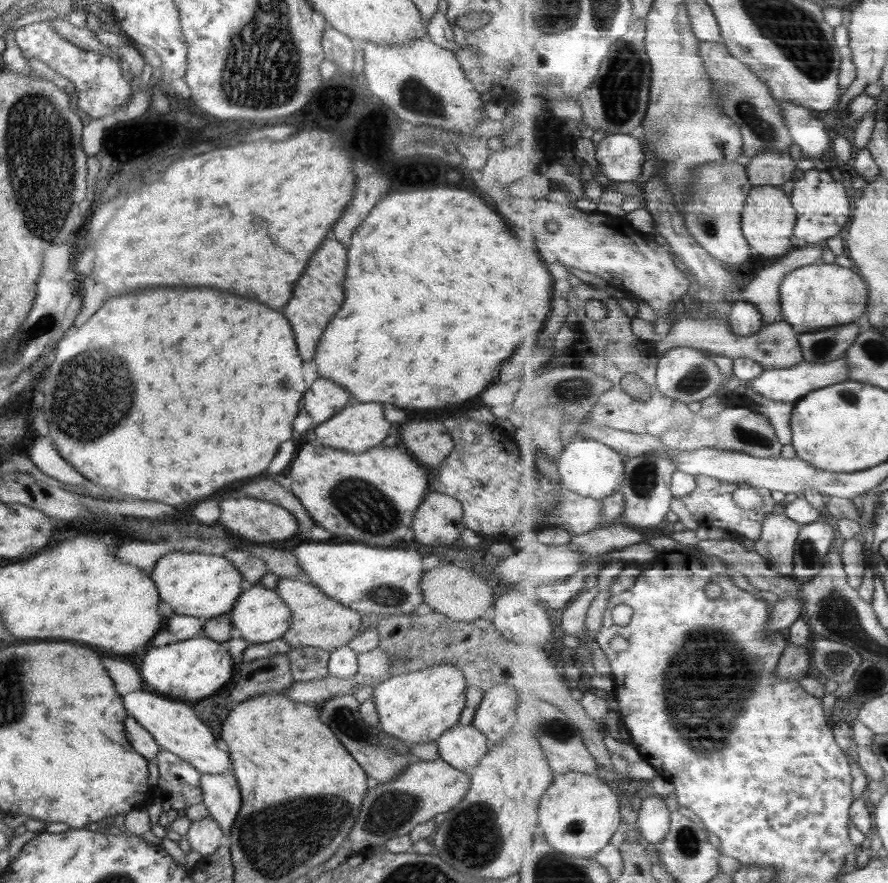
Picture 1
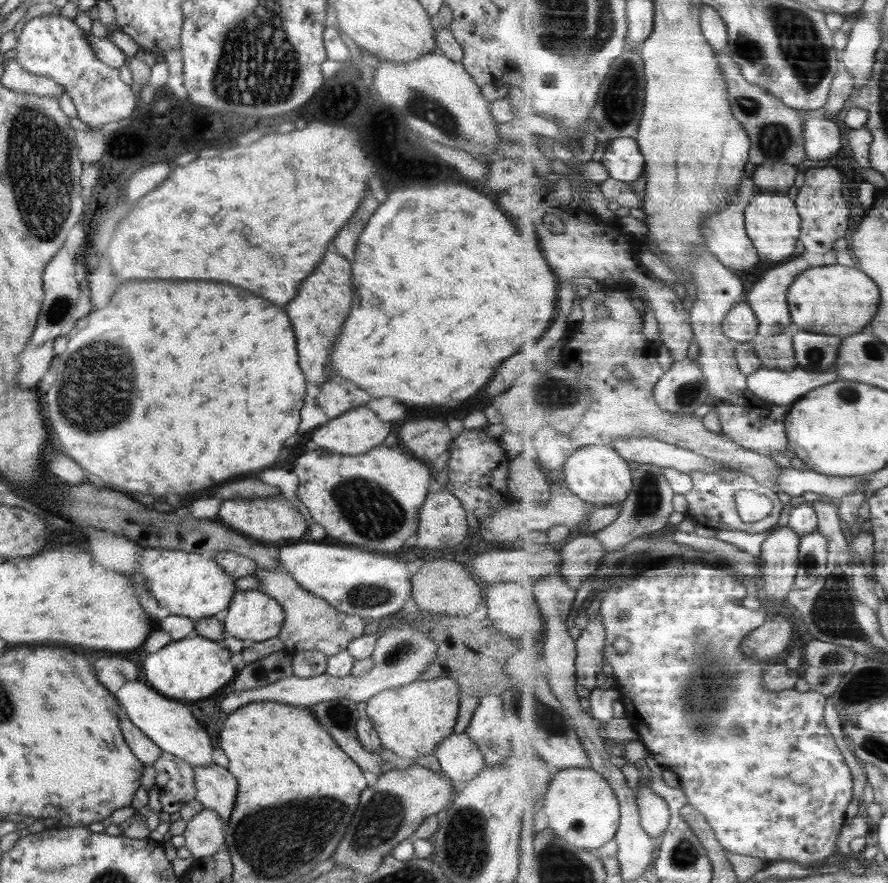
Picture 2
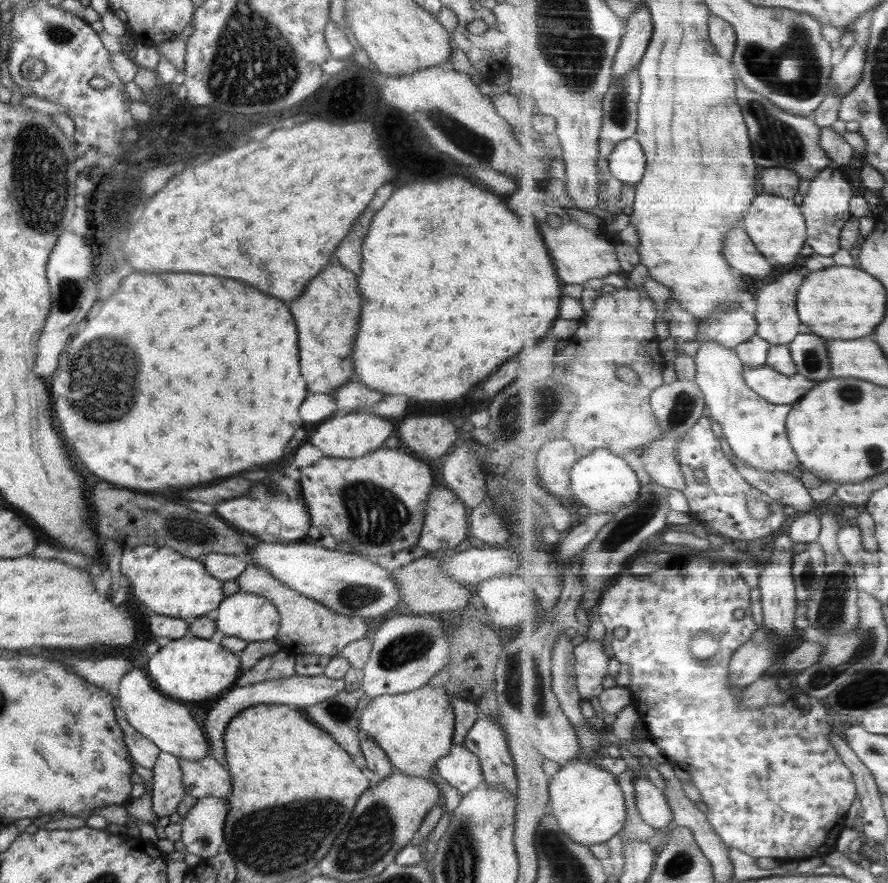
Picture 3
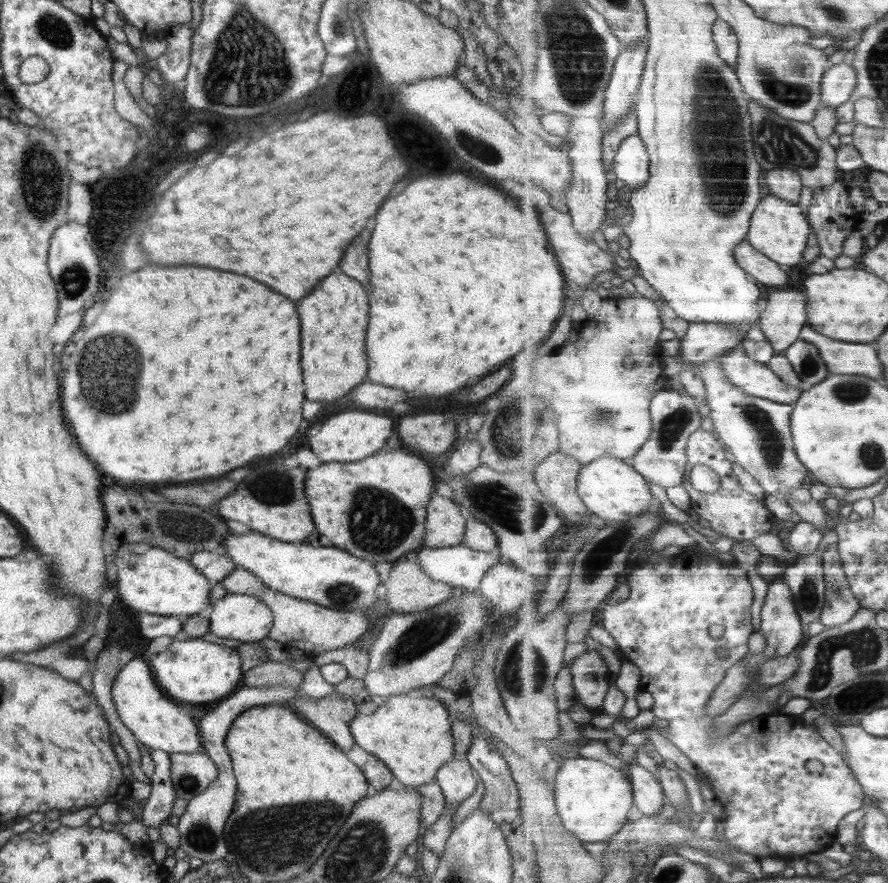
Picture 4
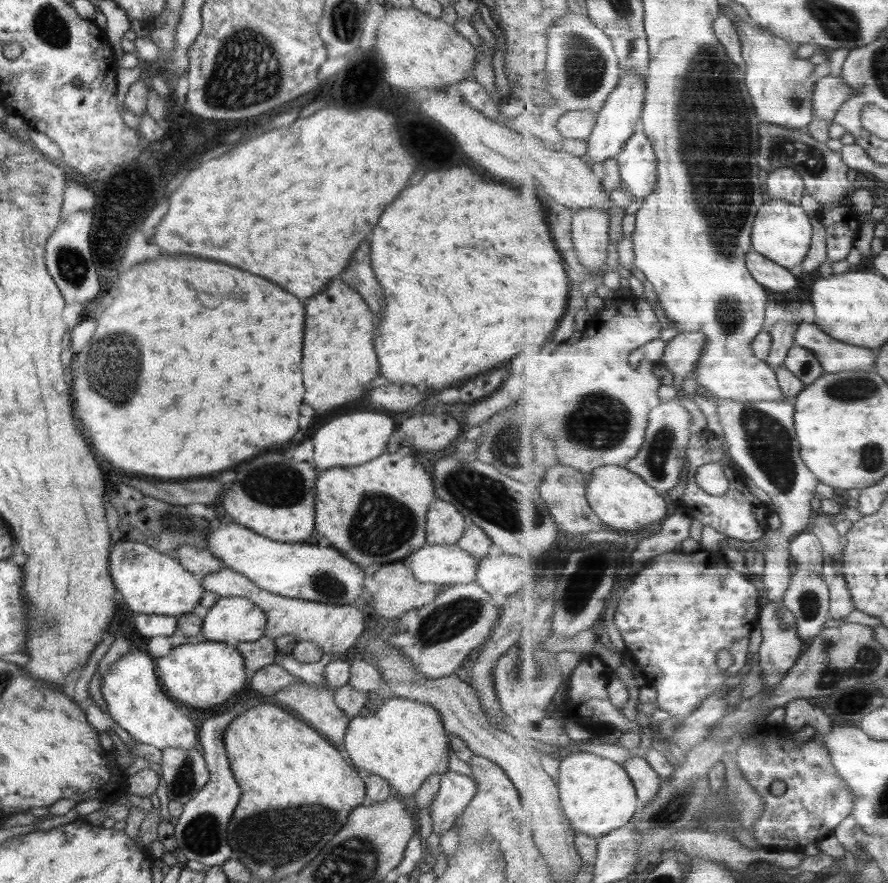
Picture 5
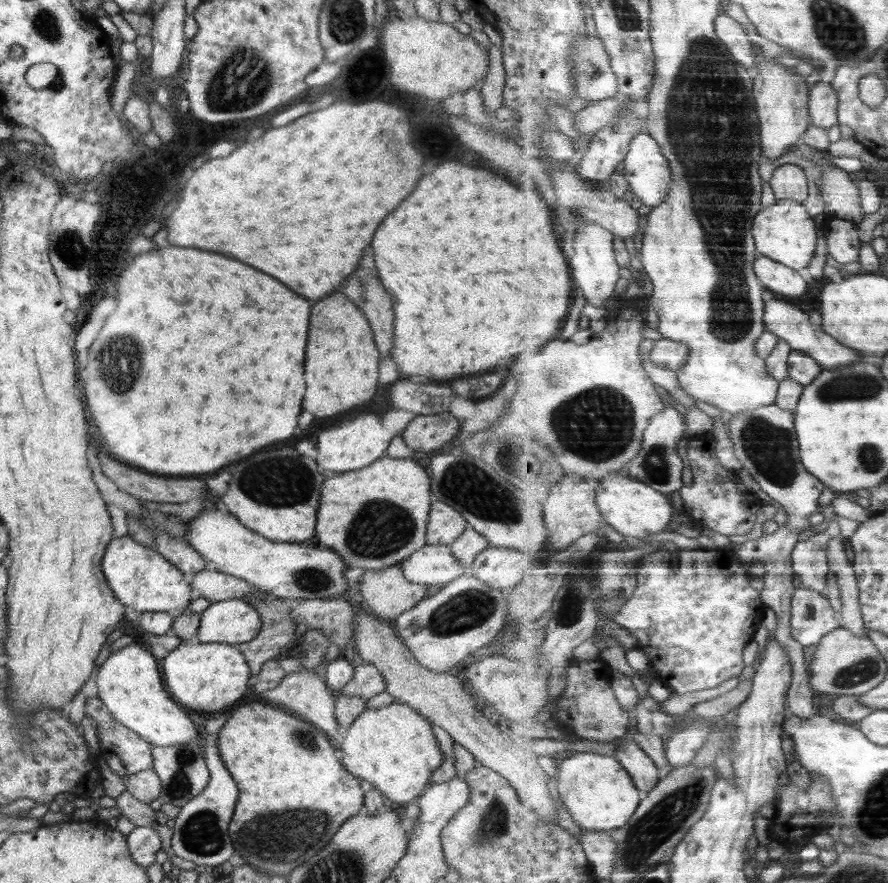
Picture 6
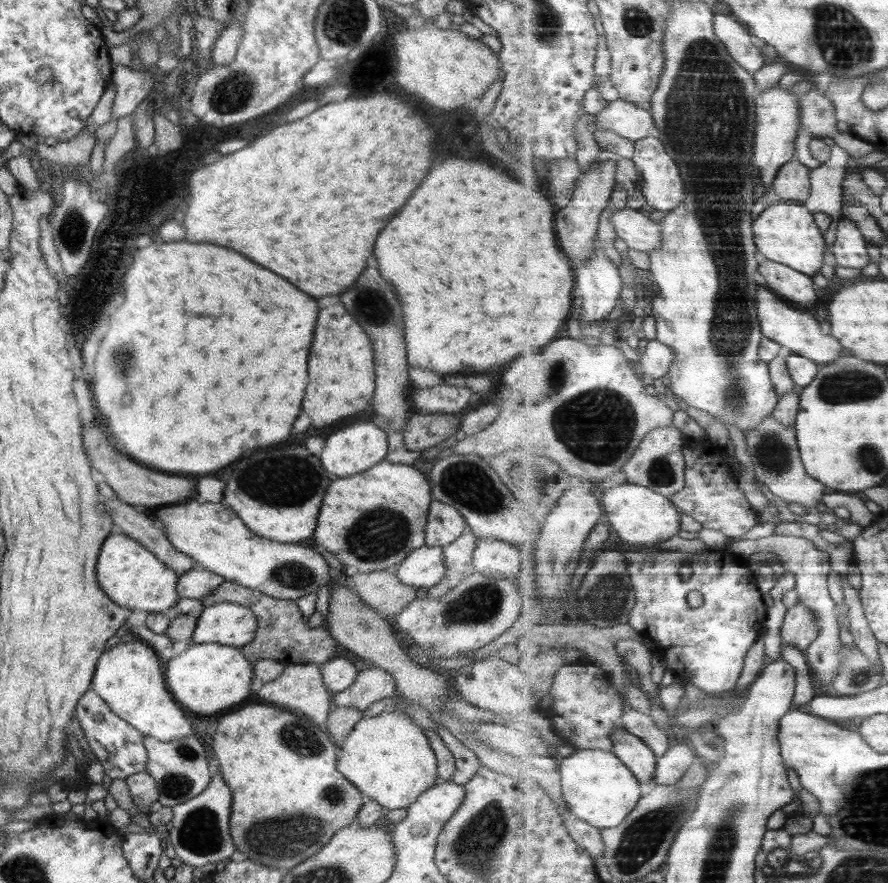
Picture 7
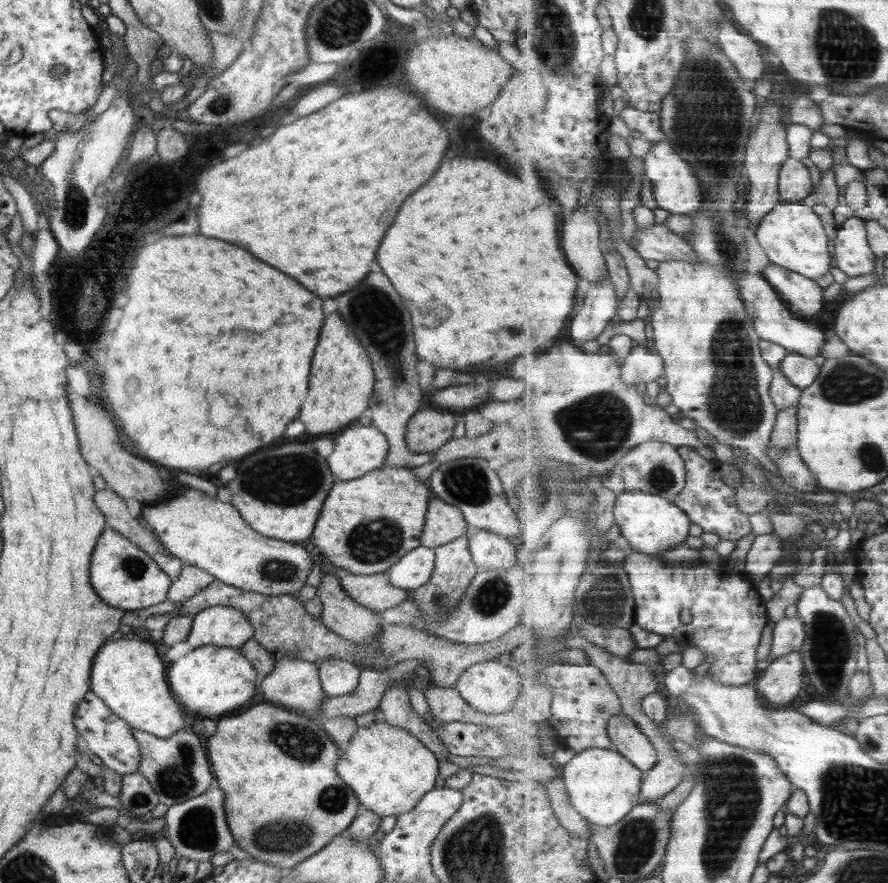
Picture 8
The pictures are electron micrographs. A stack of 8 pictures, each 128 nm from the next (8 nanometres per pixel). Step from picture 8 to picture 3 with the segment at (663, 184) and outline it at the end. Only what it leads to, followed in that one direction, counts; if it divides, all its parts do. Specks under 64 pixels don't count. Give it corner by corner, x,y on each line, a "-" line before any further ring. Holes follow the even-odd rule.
637,137
618,144
614,155
609,157
609,163
613,177
625,184
639,186
644,181
648,160
643,145

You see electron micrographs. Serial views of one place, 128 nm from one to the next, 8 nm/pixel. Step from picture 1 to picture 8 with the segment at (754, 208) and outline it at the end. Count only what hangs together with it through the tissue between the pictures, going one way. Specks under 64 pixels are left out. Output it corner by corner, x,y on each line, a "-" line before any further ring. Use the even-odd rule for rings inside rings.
802,201
781,202
762,221
756,235
772,263
819,281
826,274
830,274
830,270
832,270
830,238
826,234
824,222
814,212
814,208
807,206

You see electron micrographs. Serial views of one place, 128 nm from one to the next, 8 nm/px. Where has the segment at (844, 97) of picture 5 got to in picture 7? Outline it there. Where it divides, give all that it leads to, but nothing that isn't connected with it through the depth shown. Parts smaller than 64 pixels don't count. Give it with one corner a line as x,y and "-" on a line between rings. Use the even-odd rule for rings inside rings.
813,87
801,98
803,124
813,135
838,136
839,117
830,96
822,95

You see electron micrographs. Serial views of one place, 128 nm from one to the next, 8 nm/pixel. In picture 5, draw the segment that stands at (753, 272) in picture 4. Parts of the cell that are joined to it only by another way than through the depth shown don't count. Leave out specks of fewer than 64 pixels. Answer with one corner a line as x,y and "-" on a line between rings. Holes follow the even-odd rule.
755,248
749,252
748,266
756,280
773,291
788,292
788,290
798,288
798,284
800,284
793,270
786,268
783,264
778,264

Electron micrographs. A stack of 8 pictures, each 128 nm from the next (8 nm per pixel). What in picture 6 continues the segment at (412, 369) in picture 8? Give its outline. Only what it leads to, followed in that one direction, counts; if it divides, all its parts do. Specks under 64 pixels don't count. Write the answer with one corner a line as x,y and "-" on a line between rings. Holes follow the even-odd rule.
366,254
362,258
358,270
344,282
344,288
346,290
342,290
342,294
346,298
350,298
368,319
380,356
382,358
390,358
390,350
392,350
392,342
394,342
394,312
392,312
390,294
384,290
380,278
378,278
378,270
374,266
374,258
370,254

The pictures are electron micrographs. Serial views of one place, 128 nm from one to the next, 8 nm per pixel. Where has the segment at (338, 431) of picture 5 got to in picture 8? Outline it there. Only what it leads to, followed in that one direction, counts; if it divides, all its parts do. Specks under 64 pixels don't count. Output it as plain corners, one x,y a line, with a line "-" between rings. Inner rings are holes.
371,424
340,430
333,440
332,454
326,458
338,480
354,480
385,465
386,437

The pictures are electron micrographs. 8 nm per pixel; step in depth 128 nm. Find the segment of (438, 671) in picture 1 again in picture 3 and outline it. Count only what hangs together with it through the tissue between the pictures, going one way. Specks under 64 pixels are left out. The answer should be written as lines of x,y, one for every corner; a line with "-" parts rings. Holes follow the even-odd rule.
429,685
405,694
378,696
367,700
367,707
360,711
359,728
382,748
394,770
433,780
432,767
450,752
454,743
451,696
450,692

